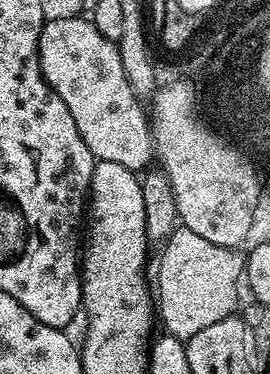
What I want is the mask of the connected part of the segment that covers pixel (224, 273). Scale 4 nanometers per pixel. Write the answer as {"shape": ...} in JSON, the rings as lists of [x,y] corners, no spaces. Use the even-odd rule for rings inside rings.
{"shape":[[[179,225],[171,232],[170,237],[165,240],[164,245],[161,247],[161,249],[163,250],[162,250],[162,259],[160,259],[158,262],[158,290],[156,286],[156,310],[157,313],[160,315],[160,322],[162,314],[162,322],[164,325],[166,325],[163,326],[165,333],[174,334],[176,337],[185,340],[187,338],[191,338],[192,336],[196,336],[196,332],[201,332],[202,329],[208,328],[212,324],[216,324],[216,320],[224,320],[225,318],[231,317],[231,315],[235,313],[234,305],[236,305],[238,302],[238,286],[240,290],[240,283],[243,281],[244,278],[244,258],[241,253],[238,255],[239,251],[237,249],[231,248],[229,246],[221,246],[220,244],[212,244],[212,240],[204,240],[204,236],[196,236],[196,232],[192,232],[190,229],[187,228],[187,226],[183,225]]]}

